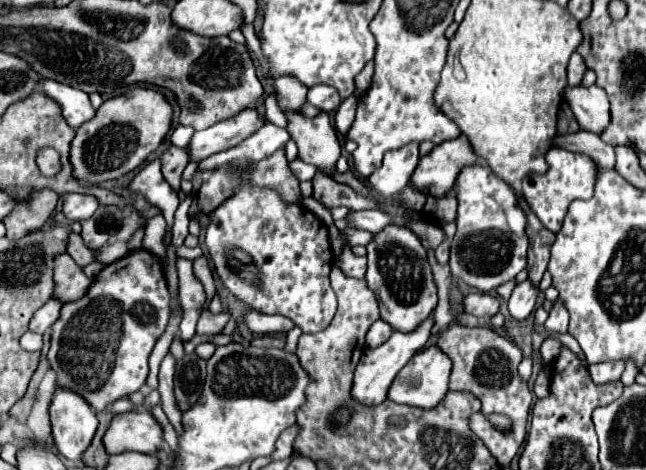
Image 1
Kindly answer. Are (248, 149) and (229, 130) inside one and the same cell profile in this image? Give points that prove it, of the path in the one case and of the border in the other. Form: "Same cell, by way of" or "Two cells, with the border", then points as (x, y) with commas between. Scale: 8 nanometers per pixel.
Two cells, with the border (199, 164), (211, 155), (239, 146), (245, 139), (248, 139), (255, 131), (261, 128), (264, 118)

